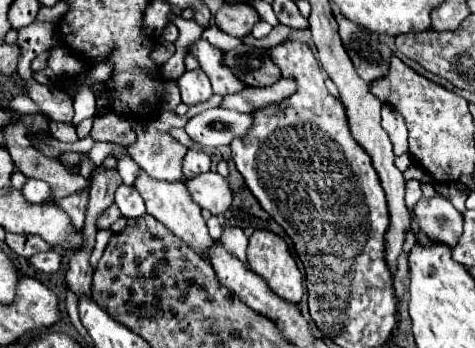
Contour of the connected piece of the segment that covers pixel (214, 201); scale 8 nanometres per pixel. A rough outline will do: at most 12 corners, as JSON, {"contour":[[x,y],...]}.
{"contour":[[205,172],[187,184],[201,208],[219,216],[231,208],[227,178]]}

